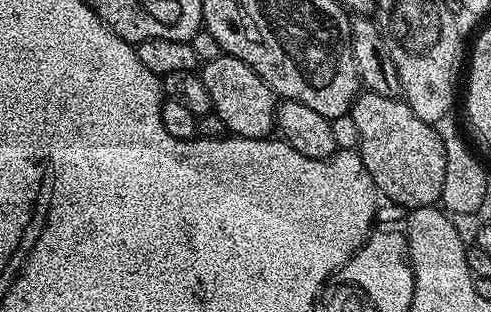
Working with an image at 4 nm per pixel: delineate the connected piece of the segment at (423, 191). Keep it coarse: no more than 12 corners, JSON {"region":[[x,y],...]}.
{"region":[[358,94],[357,151],[374,187],[434,206],[447,157],[404,98]]}

